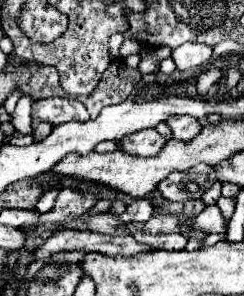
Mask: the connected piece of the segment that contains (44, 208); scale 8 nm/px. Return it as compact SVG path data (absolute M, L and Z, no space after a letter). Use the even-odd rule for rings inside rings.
M47 190L47 192L39 198L39 202L37 202L37 206L35 206L35 212L39 212L39 214L49 212L51 206L53 206L53 202L55 202L55 196L57 196L57 194L59 194L59 190Z

